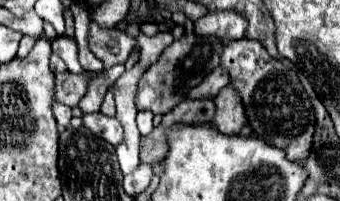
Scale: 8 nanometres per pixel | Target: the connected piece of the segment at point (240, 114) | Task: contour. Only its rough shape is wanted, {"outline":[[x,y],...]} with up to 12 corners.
{"outline":[[232,84],[216,96],[212,120],[224,134],[250,136],[242,96]]}

